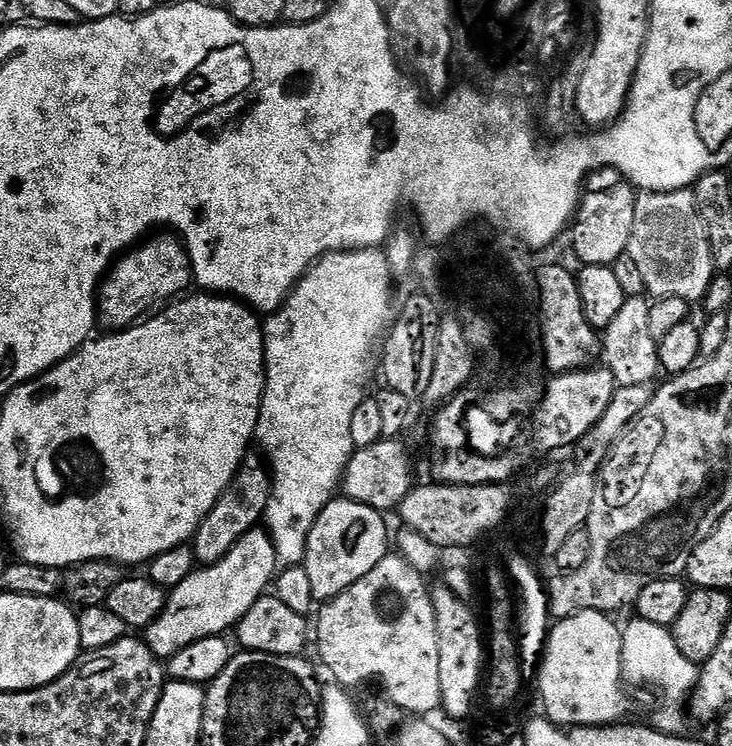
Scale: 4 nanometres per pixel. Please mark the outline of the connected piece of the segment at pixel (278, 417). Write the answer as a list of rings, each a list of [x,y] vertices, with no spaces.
[[[361,250],[358,252],[329,252],[328,255],[320,257],[315,264],[309,268],[308,273],[296,283],[287,300],[281,304],[277,312],[271,313],[263,321],[264,329],[264,397],[260,403],[260,417],[256,427],[255,443],[264,447],[263,455],[270,465],[272,478],[272,493],[268,499],[268,505],[264,511],[263,523],[266,525],[268,537],[276,551],[276,559],[284,566],[303,565],[306,554],[306,542],[318,514],[337,495],[341,487],[346,466],[352,460],[354,445],[350,438],[350,418],[354,418],[354,410],[366,398],[364,387],[372,380],[372,364],[374,368],[374,356],[372,351],[377,351],[378,345],[385,339],[386,333],[394,320],[394,304],[392,308],[392,280],[394,273],[388,267],[388,261],[384,258],[383,251]]]

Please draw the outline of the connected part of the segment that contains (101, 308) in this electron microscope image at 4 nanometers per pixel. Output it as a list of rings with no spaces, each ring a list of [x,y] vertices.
[[[173,235],[151,237],[143,241],[140,245],[133,247],[124,255],[121,255],[114,263],[109,272],[105,275],[97,293],[97,319],[99,323],[106,326],[108,330],[119,330],[131,327],[136,321],[139,321],[150,309],[152,304],[160,301],[166,302],[188,289],[188,284],[193,281],[192,267],[189,262],[188,254],[184,249],[183,243]]]

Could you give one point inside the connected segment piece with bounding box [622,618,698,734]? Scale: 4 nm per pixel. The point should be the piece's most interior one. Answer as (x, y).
(649, 655)

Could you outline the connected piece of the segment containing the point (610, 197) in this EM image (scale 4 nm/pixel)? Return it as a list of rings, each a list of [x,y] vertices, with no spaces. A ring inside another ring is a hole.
[[[600,168],[597,172],[591,173],[589,175],[583,189],[582,195],[580,197],[580,207],[576,210],[576,215],[574,217],[574,223],[570,228],[570,236],[572,232],[572,248],[576,251],[576,256],[580,259],[579,263],[581,265],[585,264],[607,264],[612,265],[614,261],[616,261],[619,256],[625,255],[628,250],[628,243],[630,242],[630,230],[634,230],[634,206],[636,205],[636,197],[638,195],[637,189],[633,188],[631,184],[625,180],[624,175],[620,173],[617,168]]]

